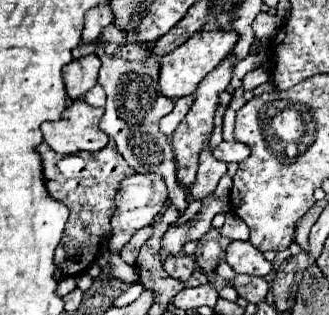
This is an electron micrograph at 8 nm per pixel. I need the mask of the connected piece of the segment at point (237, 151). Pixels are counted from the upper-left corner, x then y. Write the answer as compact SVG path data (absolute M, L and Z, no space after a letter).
M221 142L215 150L213 150L217 160L223 162L243 162L249 156L249 148L241 142Z

